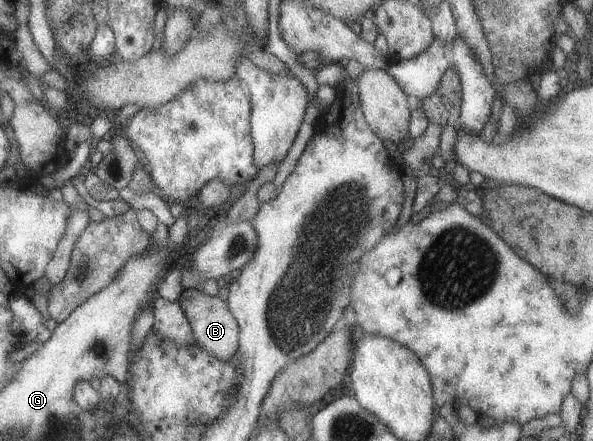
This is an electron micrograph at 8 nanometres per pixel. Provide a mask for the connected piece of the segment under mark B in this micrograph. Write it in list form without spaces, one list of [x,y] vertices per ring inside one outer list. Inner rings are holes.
[[[196,289],[183,290],[177,300],[180,308],[184,310],[184,316],[192,328],[194,341],[208,354],[212,354],[216,360],[226,362],[230,356],[234,356],[238,347],[238,324],[227,308],[227,302],[223,302],[216,295],[206,296]]]

